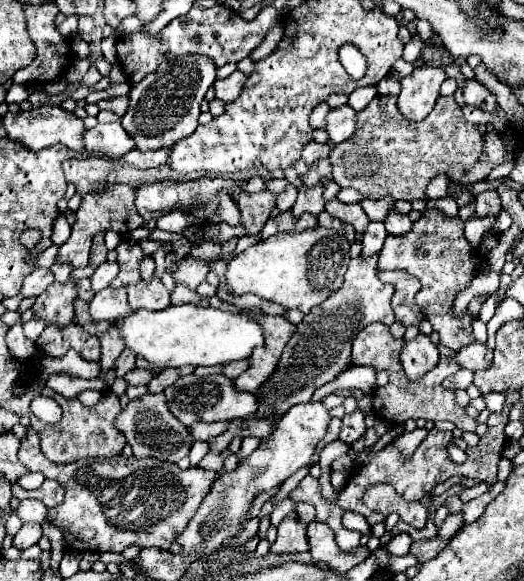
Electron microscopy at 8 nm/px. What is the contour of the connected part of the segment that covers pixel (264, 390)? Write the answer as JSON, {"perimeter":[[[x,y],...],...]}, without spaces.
{"perimeter":[[[377,256],[361,264],[361,260],[351,260],[345,274],[343,286],[329,296],[323,304],[311,308],[311,312],[297,324],[295,334],[289,338],[275,372],[261,384],[255,392],[259,400],[257,418],[281,418],[291,406],[299,402],[309,402],[315,388],[331,382],[339,372],[349,366],[349,352],[353,338],[371,322],[381,322],[391,326],[395,322],[391,300],[393,286],[377,280]]]}

